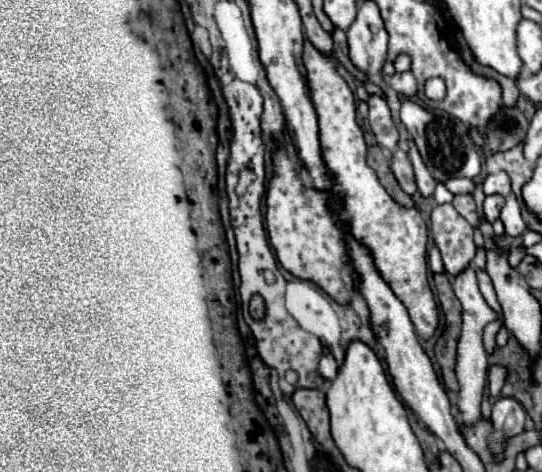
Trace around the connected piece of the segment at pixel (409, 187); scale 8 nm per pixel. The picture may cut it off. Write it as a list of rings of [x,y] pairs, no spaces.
[[[396,150],[392,160],[390,160],[390,168],[400,184],[400,188],[406,192],[406,194],[414,194],[416,192],[416,180],[414,180],[414,172],[410,168],[410,160],[406,156],[404,150]]]

